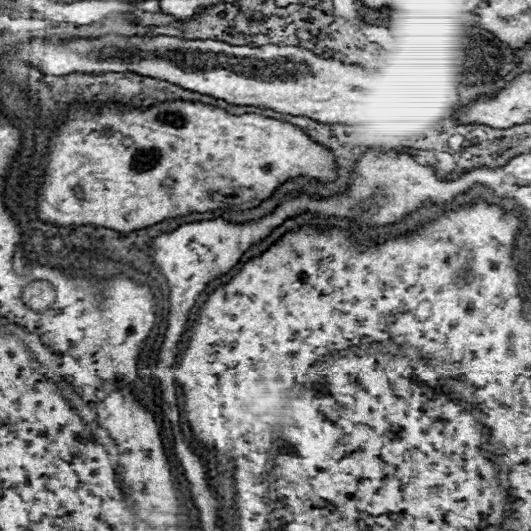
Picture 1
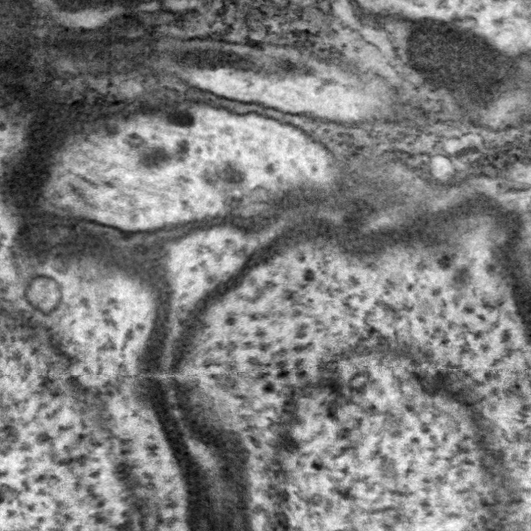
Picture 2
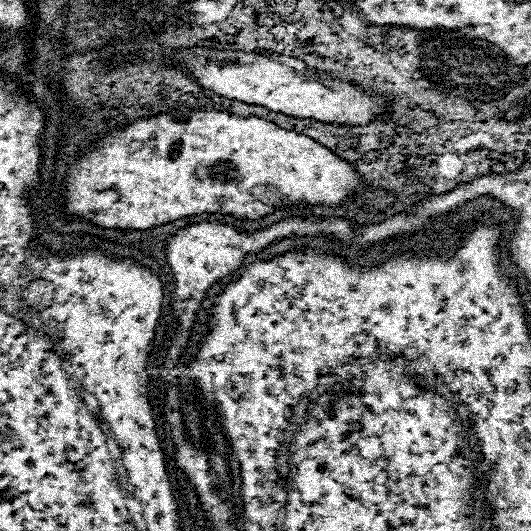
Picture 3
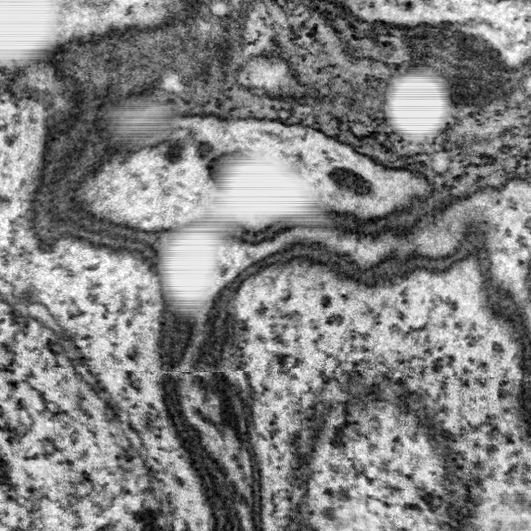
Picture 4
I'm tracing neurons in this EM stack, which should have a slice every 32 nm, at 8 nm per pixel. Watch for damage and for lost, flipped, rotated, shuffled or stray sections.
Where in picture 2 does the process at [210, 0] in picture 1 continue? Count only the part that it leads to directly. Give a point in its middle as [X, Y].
[178, 5]

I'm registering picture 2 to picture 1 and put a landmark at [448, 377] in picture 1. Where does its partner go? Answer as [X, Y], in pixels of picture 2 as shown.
[448, 374]

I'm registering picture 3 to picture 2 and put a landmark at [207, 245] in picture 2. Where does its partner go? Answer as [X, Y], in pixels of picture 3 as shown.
[200, 236]

